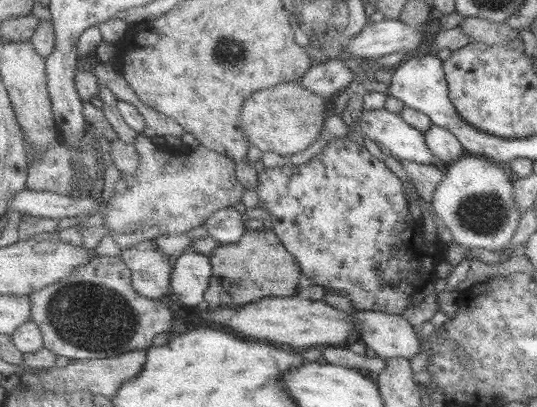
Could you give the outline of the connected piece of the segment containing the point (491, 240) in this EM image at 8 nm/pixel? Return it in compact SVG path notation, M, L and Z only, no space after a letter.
M465 153L455 162L444 166L443 171L443 179L435 187L428 206L439 217L443 227L449 230L451 242L469 250L502 251L513 239L521 219L521 213L513 204L513 185L506 165Z

